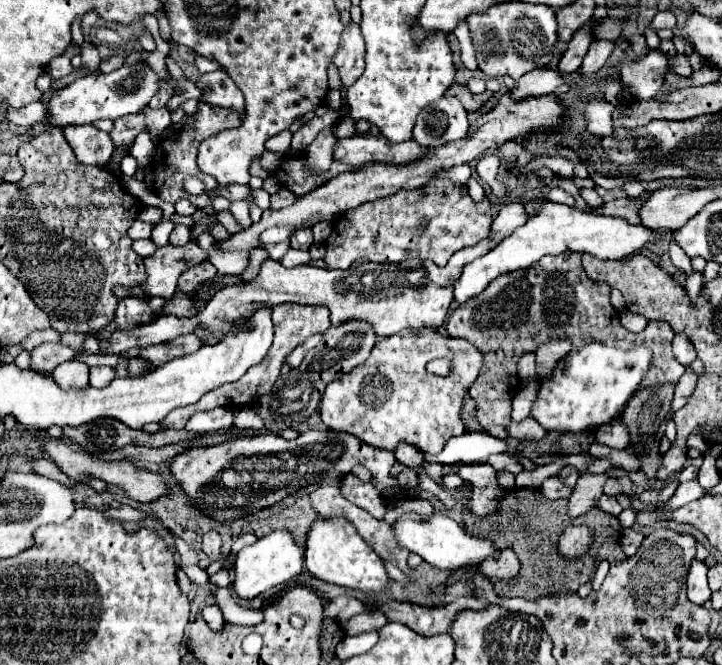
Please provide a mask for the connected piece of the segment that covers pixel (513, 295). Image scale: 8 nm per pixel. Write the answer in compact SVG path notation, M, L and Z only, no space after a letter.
M572 251L560 253L560 255L556 255L556 257L542 257L540 261L536 261L536 265L532 265L532 269L526 271L526 275L522 275L522 271L516 271L516 273L508 273L508 275L504 275L504 277L498 277L498 279L492 281L478 297L472 297L472 299L464 301L464 303L450 315L450 319L448 319L448 323L446 323L446 329L448 329L448 333L450 333L452 337L464 337L464 339L468 339L472 345L476 345L476 349L480 349L480 353L482 353L482 357L484 357L482 369L480 369L478 377L476 377L476 381L470 385L470 397L476 401L476 419L478 419L478 423L484 427L484 431L490 433L490 435L494 435L494 437L500 437L500 439L506 439L506 437L508 437L512 399L514 399L514 395L516 395L516 391L518 391L518 387L520 387L520 379L518 379L518 375L516 375L516 373L518 373L518 371L516 371L516 365L518 365L518 359L520 359L526 351L532 351L532 347L538 347L540 343L546 343L546 341L558 341L558 339L570 339L570 341L576 343L576 345L590 343L590 341L602 341L602 343L606 343L606 345L618 345L618 347L620 347L620 345L638 345L638 337L632 335L632 333L628 333L616 319L618 319L618 317L616 317L616 309L614 309L612 303L610 303L610 287L608 287L606 283L590 281L588 275L586 275L584 269L582 269L580 253L572 253Z

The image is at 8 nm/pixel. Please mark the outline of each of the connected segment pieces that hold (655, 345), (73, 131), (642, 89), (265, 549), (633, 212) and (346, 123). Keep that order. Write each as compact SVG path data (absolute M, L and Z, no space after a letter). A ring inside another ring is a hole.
M652 321L648 323L646 331L652 331L652 369L648 371L648 377L644 383L640 383L640 389L650 385L662 385L662 383L678 383L678 379L684 373L684 367L674 359L672 355L672 339L674 331L666 323Z
M68 125L64 127L64 137L84 165L104 167L114 153L110 135L94 125Z
M650 51L644 61L630 63L620 69L624 85L636 99L652 99L662 87L666 77L666 57L662 51Z
M272 531L270 535L244 547L238 553L238 559L234 563L236 579L232 583L232 589L234 589L236 597L250 601L250 599L270 591L272 587L294 579L302 569L302 557L304 557L304 549L298 547L294 543L294 539L290 537L290 533L286 533L286 531Z
M616 199L616 201L610 201L598 209L590 209L588 211L594 211L594 213L604 213L604 215L612 215L612 217L622 217L626 219L628 223L640 223L640 201L638 199Z
M350 115L342 117L342 119L340 119L340 123L336 125L336 131L334 131L334 135L336 135L336 139L354 137L354 135L356 135L356 121L354 121Z

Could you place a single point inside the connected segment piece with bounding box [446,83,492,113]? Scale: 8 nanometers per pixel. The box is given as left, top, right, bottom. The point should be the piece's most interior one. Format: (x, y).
(471, 102)

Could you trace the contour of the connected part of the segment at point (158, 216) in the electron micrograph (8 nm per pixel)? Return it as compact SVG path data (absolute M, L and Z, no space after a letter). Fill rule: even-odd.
M146 207L146 209L138 215L138 219L142 219L142 221L146 221L146 223L156 225L162 219L162 210L158 209L158 207Z

